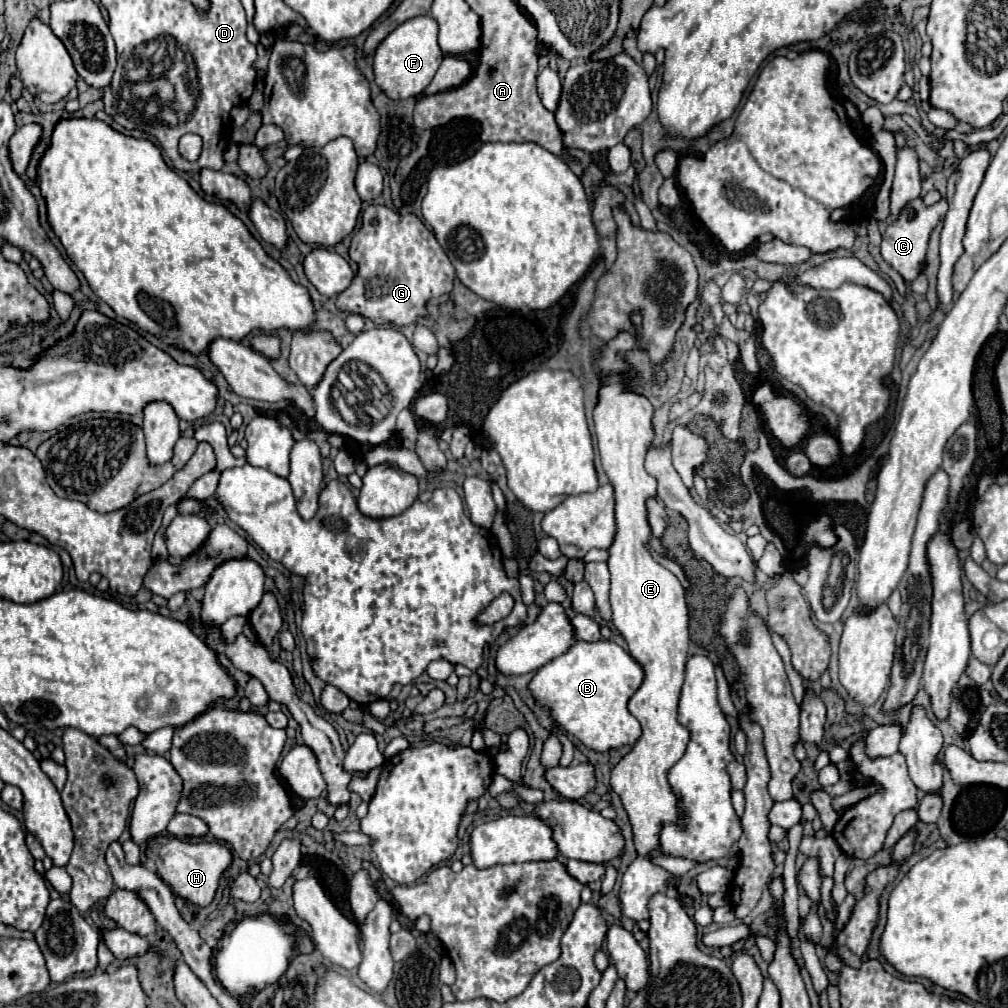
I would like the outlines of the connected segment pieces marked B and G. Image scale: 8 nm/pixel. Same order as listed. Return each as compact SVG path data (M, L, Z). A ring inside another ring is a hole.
M597 640L593 644L589 642L575 642L571 648L541 666L531 682L527 684L535 704L543 706L545 712L553 722L557 722L561 728L567 730L567 734L575 736L579 742L583 742L589 750L595 752L605 752L611 748L619 748L623 744L635 744L641 736L641 726L635 716L629 714L627 710L627 700L633 696L633 692L641 686L643 680L643 670L641 666L615 642L611 640Z
M371 204L361 214L361 228L355 232L349 248L351 260L357 262L359 274L351 282L351 286L337 296L337 308L345 314L361 314L365 318L371 318L375 324L393 324L393 326L409 326L415 324L419 316L425 316L425 304L431 298L449 294L453 290L455 270L443 248L439 246L437 238L431 230L415 216L415 214L397 214L389 210L387 206Z

